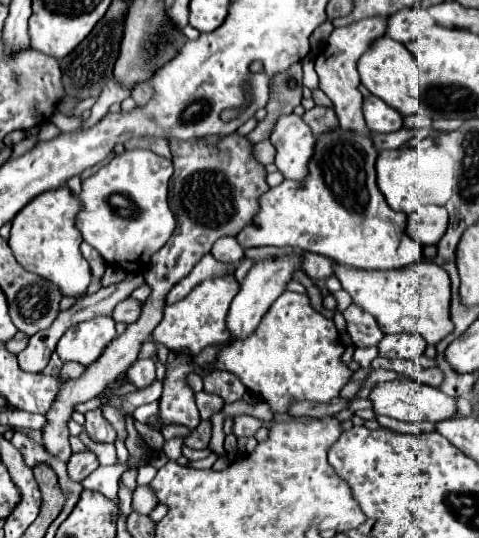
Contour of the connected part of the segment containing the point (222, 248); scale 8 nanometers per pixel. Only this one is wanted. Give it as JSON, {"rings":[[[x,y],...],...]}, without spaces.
{"rings":[[[221,237],[211,249],[211,255],[223,263],[235,263],[243,257],[243,249],[235,237]]]}

